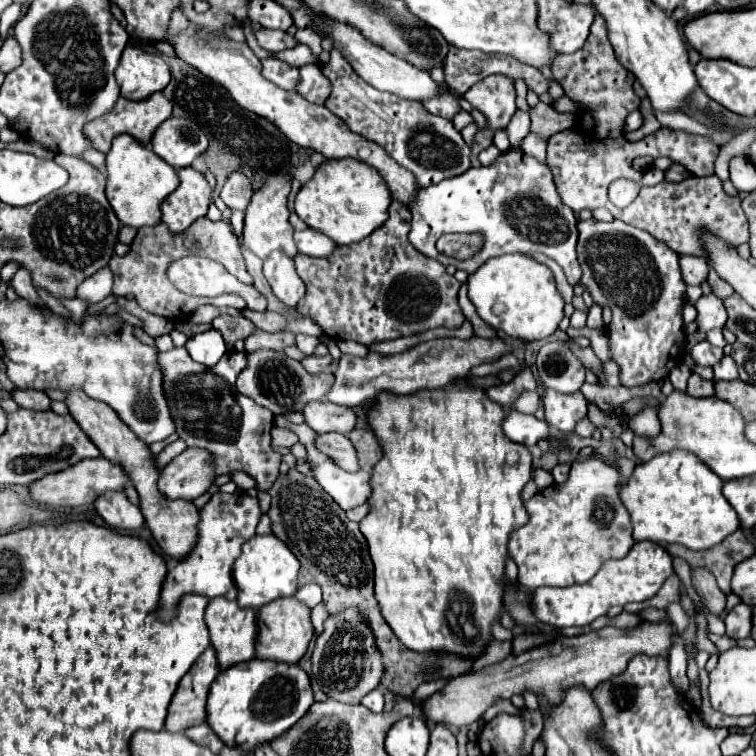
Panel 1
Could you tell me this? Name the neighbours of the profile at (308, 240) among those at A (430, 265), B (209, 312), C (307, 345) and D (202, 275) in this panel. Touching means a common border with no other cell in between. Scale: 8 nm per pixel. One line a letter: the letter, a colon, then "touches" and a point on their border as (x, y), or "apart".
A: touches (316, 256)
B: apart
C: apart
D: apart

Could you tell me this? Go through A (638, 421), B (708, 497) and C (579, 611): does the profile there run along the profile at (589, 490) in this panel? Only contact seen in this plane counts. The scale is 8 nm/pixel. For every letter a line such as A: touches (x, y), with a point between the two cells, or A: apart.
A: apart
B: touches (627, 511)
C: touches (591, 577)

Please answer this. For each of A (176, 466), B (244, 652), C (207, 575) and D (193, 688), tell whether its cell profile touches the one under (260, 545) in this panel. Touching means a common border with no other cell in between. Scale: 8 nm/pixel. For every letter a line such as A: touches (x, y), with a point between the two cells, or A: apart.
A: apart
B: touches (244, 607)
C: touches (233, 565)
D: apart

